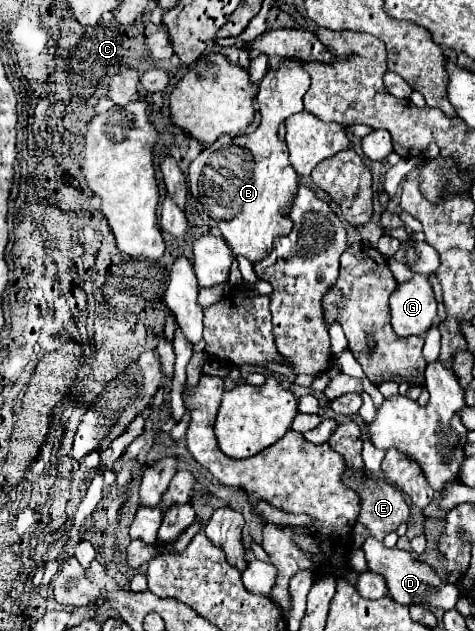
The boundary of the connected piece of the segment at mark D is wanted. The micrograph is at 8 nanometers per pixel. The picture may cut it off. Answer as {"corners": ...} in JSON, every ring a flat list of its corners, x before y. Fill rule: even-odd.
{"corners":[[367,538,363,543,362,549,365,553,367,568,371,572,377,572,381,576,385,576,387,588,389,588,389,598,393,598,399,604,421,604,421,606,435,606,441,610,451,610,455,608,457,600,459,600,459,592,453,584,447,584,443,578,439,578,433,568,429,568,427,564,421,564,417,560,413,560,411,552,399,550,399,548,387,548,383,542,375,540,375,538]]}

